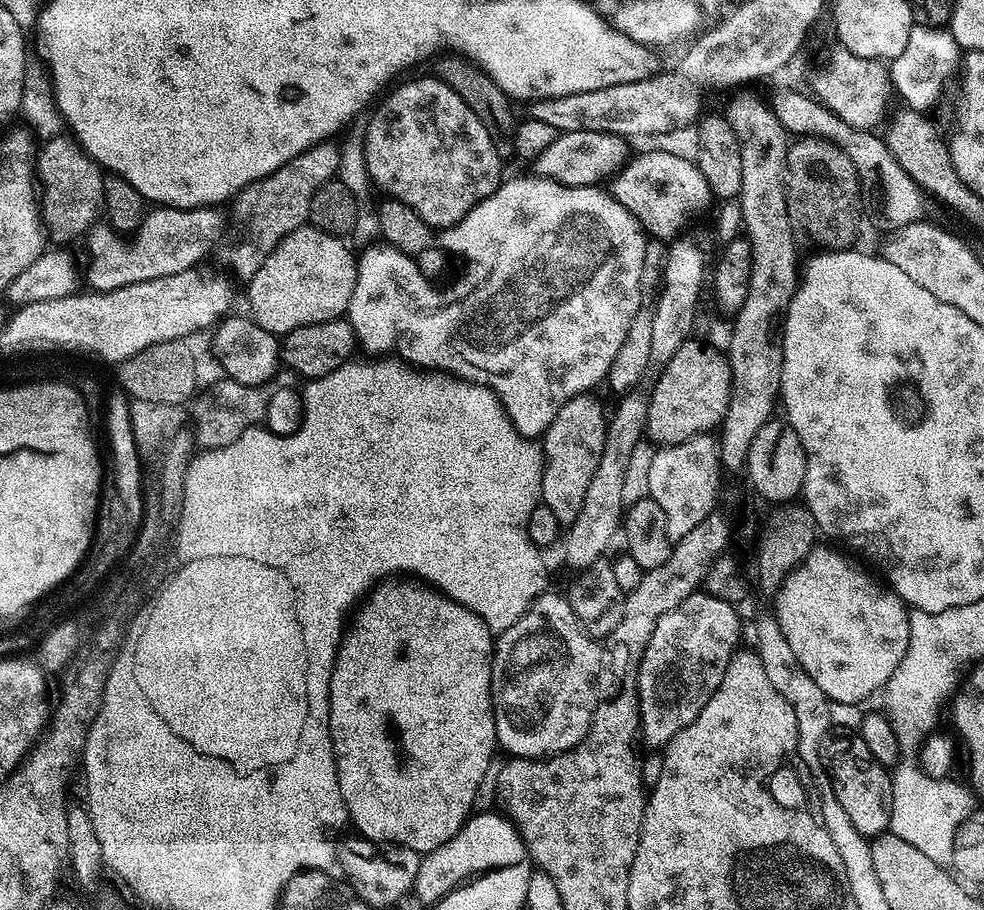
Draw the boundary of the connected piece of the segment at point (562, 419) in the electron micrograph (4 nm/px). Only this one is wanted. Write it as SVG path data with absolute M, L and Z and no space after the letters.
M584 393L566 402L542 437L545 464L541 501L558 516L571 515L581 505L604 448L608 420L594 397L591 393Z

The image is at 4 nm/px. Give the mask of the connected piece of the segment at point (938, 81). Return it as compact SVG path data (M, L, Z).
M914 26L910 30L910 42L906 42L906 50L902 50L902 54L898 54L896 56L896 59L891 61L890 64L890 75L892 77L893 89L895 89L895 91L899 93L899 95L900 92L902 95L904 95L903 103L907 105L907 107L915 108L917 110L928 110L928 107L930 107L931 104L934 103L935 100L939 98L940 91L942 91L944 88L944 83L946 83L947 80L950 79L951 76L955 74L955 72L957 75L958 69L961 67L962 64L962 49L960 48L958 42L955 41L950 31L945 30L943 27L940 26L923 26L923 27L924 28L920 28L920 26Z

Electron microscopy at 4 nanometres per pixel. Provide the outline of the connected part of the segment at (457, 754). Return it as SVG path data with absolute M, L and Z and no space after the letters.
M380 586L375 589L376 600L376 621L369 628L360 628L357 632L349 631L342 641L342 647L339 649L336 657L336 667L332 669L332 691L330 693L330 711L332 713L332 731L335 739L338 741L338 755L336 758L336 774L338 777L338 790L342 794L344 803L348 807L348 818L351 827L356 827L362 835L368 840L373 840L376 844L401 844L404 848L409 848L412 852L436 852L443 844L451 845L460 833L460 829L468 823L473 815L474 807L472 801L480 792L480 776L484 776L488 772L488 765L492 762L492 756L488 752L497 751L498 741L496 739L496 713L494 711L494 698L488 695L492 690L492 682L488 678L488 666L492 662L492 648L488 644L491 638L494 638L492 629L486 626L486 622L478 614L474 614L470 610L461 607L453 600L440 595L439 592L422 586L420 588L410 588L408 586L396 586L394 588L384 588L388 586Z

